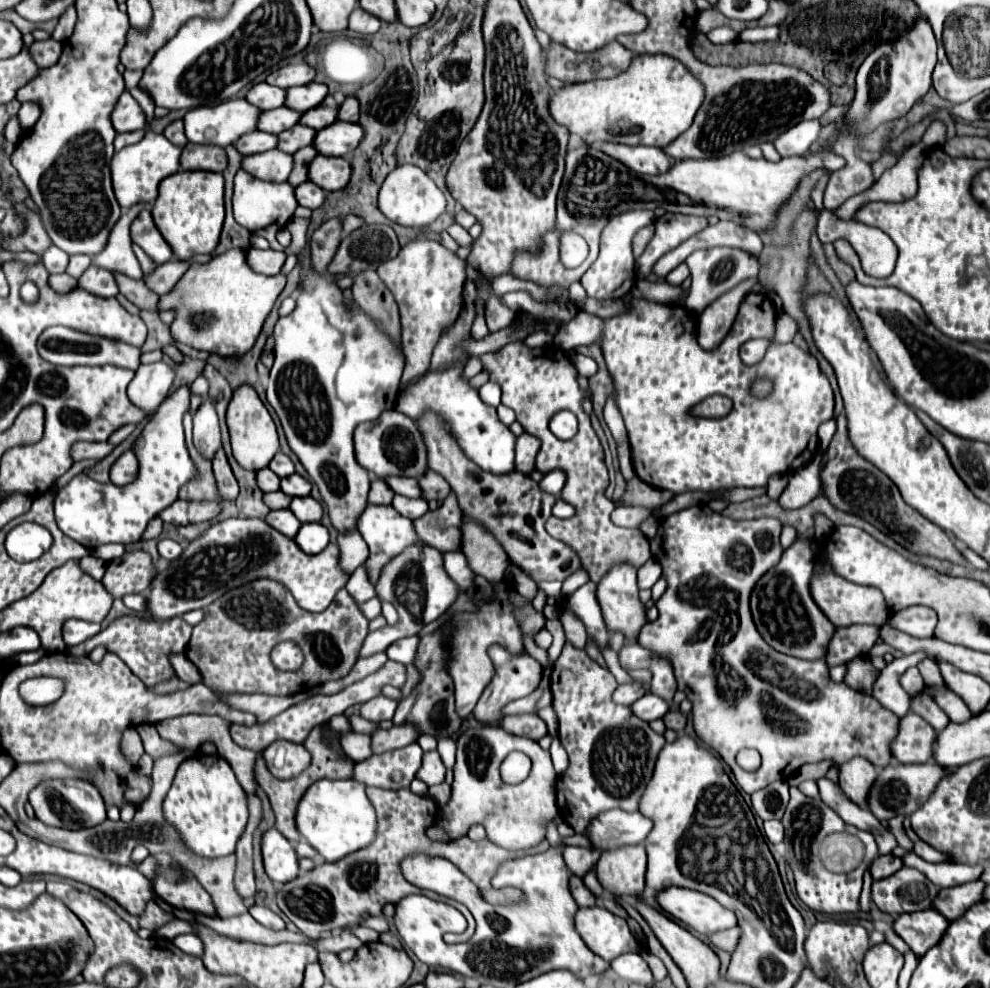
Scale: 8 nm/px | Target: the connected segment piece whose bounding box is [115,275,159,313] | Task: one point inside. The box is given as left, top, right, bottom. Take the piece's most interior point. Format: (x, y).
(137, 292)

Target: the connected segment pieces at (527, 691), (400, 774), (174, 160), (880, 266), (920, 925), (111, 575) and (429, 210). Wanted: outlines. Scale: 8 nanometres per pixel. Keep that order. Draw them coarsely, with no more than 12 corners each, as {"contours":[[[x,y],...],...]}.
{"contours":[[[489,647],[495,677],[473,715],[501,723],[501,707],[531,695],[541,663],[527,651]],[[417,743],[371,755],[353,779],[405,789],[419,771]],[[149,129],[117,151],[119,205],[151,207],[159,183],[181,169],[181,151]],[[823,209],[823,243],[845,239],[867,275],[887,277],[895,243],[881,229]],[[937,909],[899,915],[893,929],[917,957],[941,941]],[[143,549],[107,563],[113,599],[147,591],[155,567]],[[399,165],[379,189],[393,223],[427,227],[445,213],[443,191],[423,169]]]}

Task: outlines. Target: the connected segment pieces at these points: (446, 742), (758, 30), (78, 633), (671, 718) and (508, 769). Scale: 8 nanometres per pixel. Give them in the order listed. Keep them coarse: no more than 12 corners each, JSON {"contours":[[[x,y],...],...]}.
{"contours":[[[439,735],[437,751],[447,769],[456,761],[456,742]],[[749,27],[741,41],[775,41],[779,27]],[[69,619],[63,625],[67,647],[101,631],[99,623]],[[669,711],[663,717],[665,725],[683,733],[687,715],[681,711]],[[513,751],[501,763],[505,783],[519,783],[529,775],[531,759]]]}

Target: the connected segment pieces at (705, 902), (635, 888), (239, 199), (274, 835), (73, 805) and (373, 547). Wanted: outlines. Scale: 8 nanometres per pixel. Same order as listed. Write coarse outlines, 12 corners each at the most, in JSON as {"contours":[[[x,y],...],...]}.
{"contours":[[[667,887],[657,901],[703,935],[737,925],[737,915],[701,891]],[[645,845],[605,851],[599,883],[615,895],[645,889]],[[235,175],[235,221],[276,239],[297,207],[289,183]],[[277,829],[263,835],[265,871],[273,883],[299,875],[299,857]],[[45,779],[35,815],[81,829],[107,819],[101,793],[83,779]],[[367,505],[357,529],[369,545],[367,571],[411,545],[425,545],[413,521],[387,505]]]}

